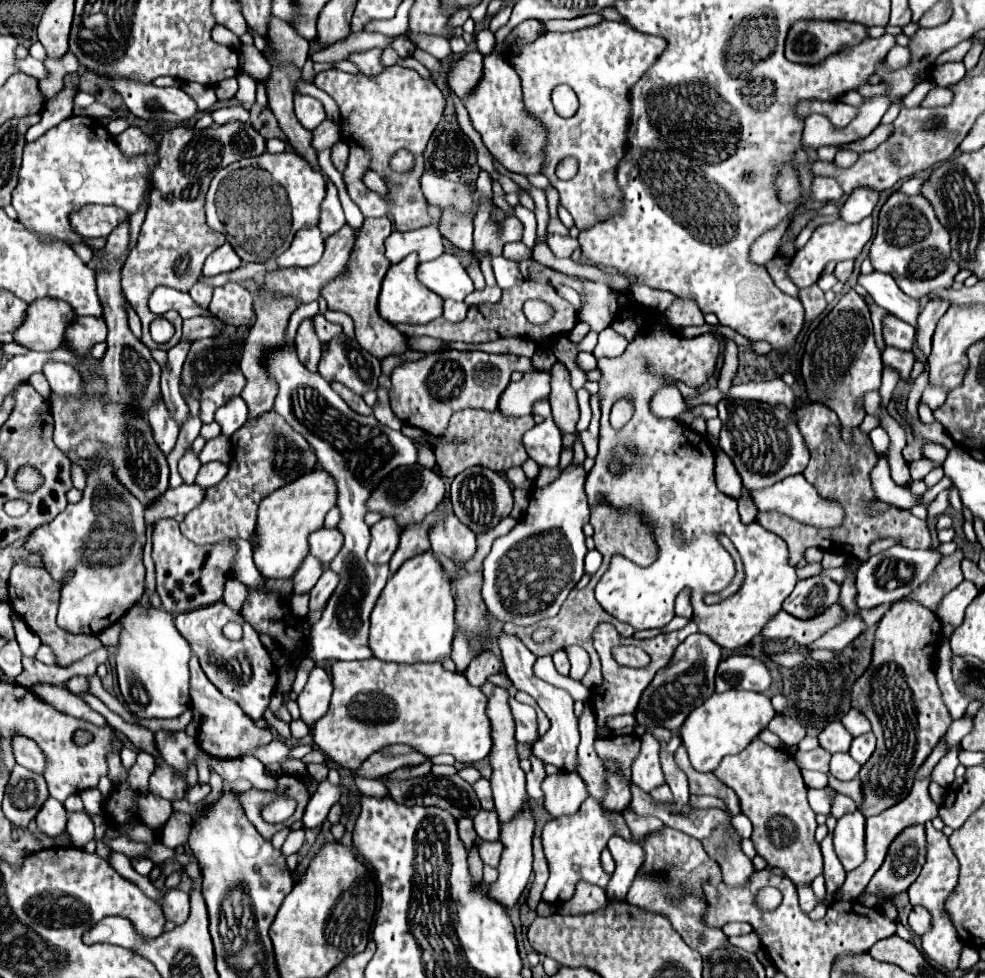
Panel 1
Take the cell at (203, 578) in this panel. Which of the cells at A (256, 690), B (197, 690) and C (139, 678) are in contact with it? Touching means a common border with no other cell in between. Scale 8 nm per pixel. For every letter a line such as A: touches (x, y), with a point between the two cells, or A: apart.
A: touches (198, 607)
B: apart
C: touches (168, 611)

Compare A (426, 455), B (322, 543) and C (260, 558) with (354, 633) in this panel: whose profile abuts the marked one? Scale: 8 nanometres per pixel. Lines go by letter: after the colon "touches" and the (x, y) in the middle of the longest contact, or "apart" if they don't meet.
A: touches (417, 451)
B: touches (340, 548)
C: touches (334, 483)

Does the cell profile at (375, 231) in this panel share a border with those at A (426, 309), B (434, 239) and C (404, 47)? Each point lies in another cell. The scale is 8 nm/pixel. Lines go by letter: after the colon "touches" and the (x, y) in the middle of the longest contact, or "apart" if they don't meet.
A: touches (378, 298)
B: touches (385, 249)
C: apart

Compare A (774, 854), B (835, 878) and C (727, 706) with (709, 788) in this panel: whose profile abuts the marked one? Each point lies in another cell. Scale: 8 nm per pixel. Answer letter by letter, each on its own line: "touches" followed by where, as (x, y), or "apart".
A: touches (731, 788)
B: apart
C: touches (692, 764)

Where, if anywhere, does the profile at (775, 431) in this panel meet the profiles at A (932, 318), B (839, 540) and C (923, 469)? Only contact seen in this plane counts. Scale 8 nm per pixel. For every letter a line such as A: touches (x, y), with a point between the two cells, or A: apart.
A: apart
B: touches (804, 441)
C: apart

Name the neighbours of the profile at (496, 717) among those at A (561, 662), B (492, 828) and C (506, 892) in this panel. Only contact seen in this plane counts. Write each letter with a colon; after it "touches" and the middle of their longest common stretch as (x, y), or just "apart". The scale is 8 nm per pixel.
A: apart
B: touches (497, 816)
C: touches (514, 816)

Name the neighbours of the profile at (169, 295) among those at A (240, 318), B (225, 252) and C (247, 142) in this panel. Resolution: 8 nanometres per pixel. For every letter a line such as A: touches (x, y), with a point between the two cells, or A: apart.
A: touches (211, 312)
B: apart
C: touches (154, 290)

